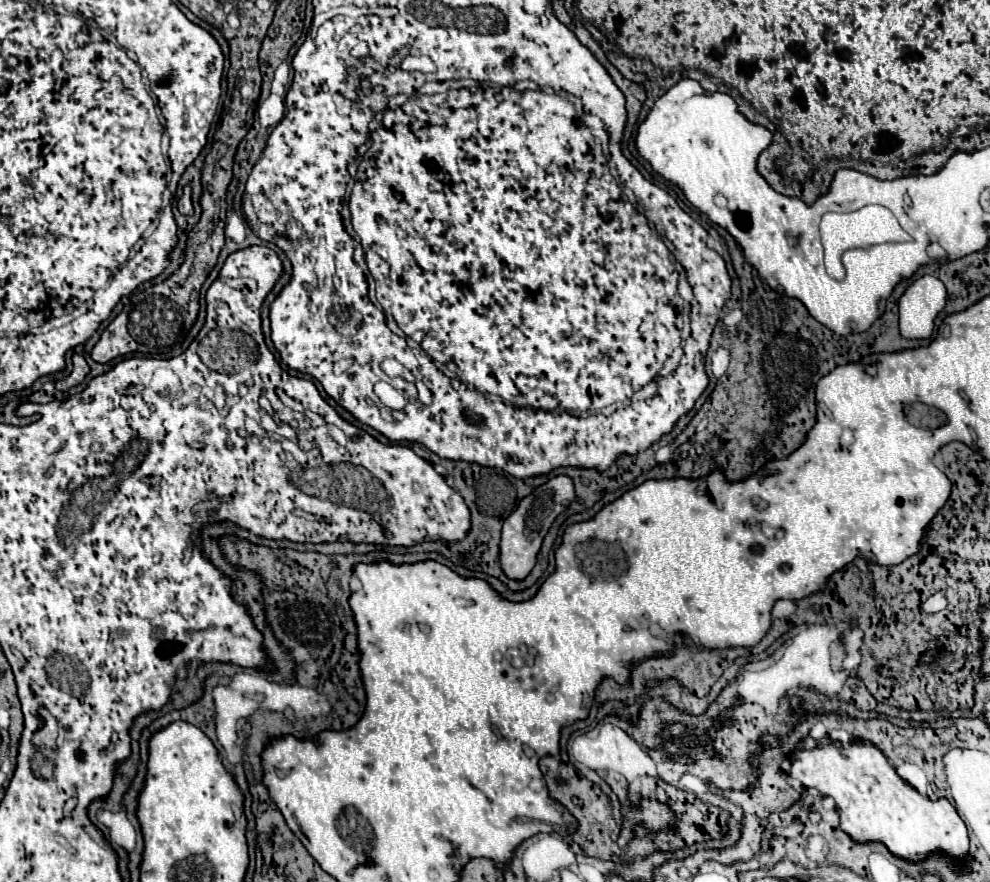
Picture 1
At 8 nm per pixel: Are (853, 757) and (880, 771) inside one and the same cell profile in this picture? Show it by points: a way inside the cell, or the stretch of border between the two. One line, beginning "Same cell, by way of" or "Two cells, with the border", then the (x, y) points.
Same cell, by way of (867, 765)

